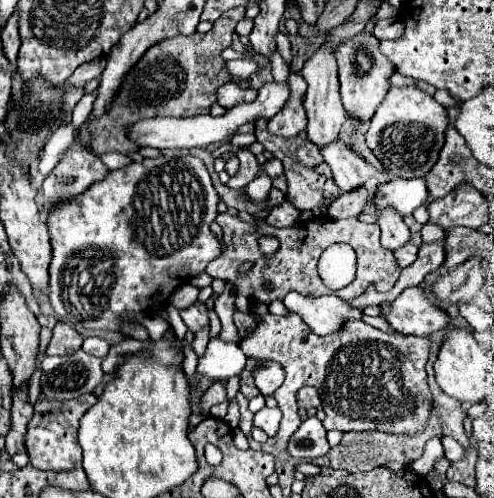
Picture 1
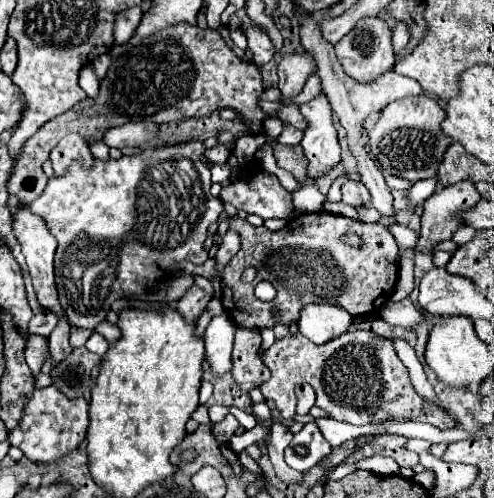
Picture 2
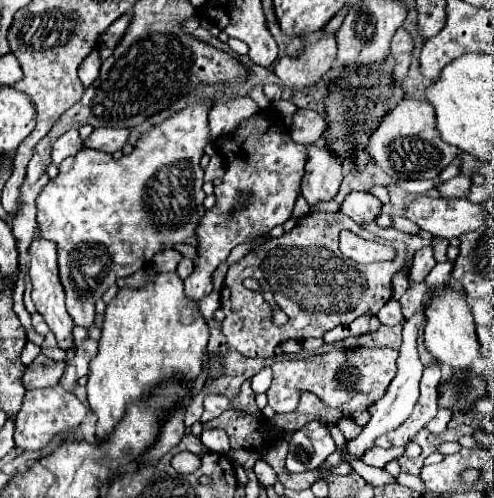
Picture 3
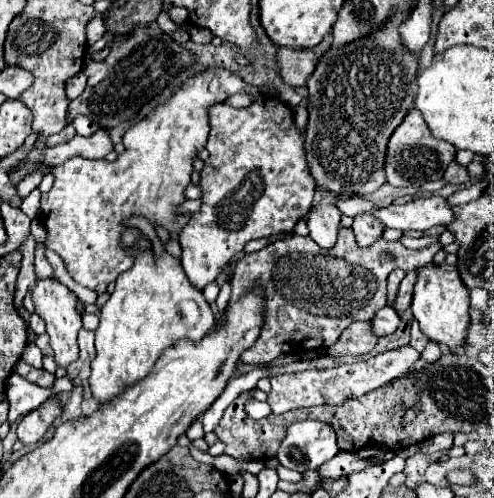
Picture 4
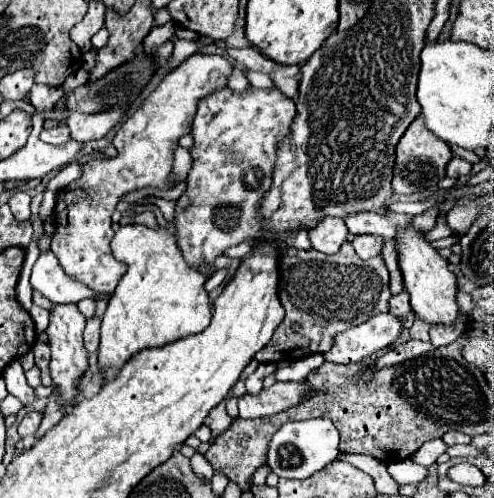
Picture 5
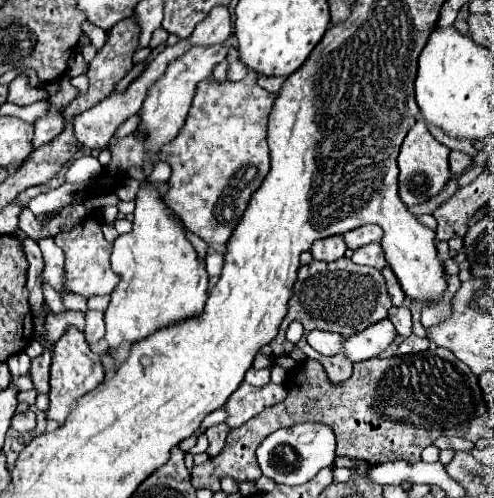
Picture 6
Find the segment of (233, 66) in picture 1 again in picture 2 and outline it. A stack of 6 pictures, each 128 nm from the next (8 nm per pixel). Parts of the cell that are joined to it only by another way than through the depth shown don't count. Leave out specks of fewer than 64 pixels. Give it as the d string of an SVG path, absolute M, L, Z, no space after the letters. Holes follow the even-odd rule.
M248 30L246 36L248 36L248 48L254 54L254 64L258 68L262 68L264 64L268 64L272 60L274 46L272 46L270 38L264 32L260 32L260 30Z

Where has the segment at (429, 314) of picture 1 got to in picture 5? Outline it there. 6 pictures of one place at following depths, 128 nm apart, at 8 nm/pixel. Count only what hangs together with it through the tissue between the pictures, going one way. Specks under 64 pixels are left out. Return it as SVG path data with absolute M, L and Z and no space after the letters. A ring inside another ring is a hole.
M382 312L372 316L368 322L350 328L336 336L334 346L324 354L328 362L360 362L366 356L372 356L380 348L390 346L400 336L402 324L390 312Z

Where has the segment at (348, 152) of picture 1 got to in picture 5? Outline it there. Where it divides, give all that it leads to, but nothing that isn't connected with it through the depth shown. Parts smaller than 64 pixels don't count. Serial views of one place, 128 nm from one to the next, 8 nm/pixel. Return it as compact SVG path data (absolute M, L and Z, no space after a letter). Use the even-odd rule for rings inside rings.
M360 234L352 240L352 246L360 258L372 258L372 256L380 254L382 244L384 244L384 238L372 236L372 234Z

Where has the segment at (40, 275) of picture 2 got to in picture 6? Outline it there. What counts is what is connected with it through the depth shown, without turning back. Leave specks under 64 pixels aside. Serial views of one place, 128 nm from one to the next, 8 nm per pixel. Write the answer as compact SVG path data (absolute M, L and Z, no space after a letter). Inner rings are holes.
M68 326L64 336L52 348L52 366L50 366L50 408L48 418L62 424L70 414L72 406L80 396L94 390L104 380L104 368L100 364L100 356L90 352L90 346L84 340L84 332L76 326Z

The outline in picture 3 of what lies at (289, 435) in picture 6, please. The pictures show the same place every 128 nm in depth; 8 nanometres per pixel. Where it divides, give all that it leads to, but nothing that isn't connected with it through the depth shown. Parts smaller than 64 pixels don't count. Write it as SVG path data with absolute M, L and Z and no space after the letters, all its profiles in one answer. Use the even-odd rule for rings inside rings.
M310 422L302 430L294 432L288 442L286 468L290 472L308 472L316 470L328 454L336 448L330 430L322 422Z

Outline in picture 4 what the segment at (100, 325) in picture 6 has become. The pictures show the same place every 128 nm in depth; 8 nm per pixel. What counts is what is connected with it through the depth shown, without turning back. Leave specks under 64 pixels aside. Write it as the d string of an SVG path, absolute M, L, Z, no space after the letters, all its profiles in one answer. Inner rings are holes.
M82 328L80 334L78 334L78 344L80 344L80 358L66 368L66 372L68 372L66 376L70 380L74 380L82 368L90 366L90 362L94 358L94 332Z

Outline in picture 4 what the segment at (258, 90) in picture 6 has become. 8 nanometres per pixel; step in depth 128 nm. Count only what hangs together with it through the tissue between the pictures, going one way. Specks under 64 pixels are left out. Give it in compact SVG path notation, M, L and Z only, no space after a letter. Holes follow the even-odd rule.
M264 96L264 100L256 100L248 108L240 110L226 104L212 106L206 150L210 152L210 158L206 160L206 168L202 172L202 208L192 214L192 220L180 234L182 268L190 284L198 290L212 284L230 258L242 252L250 240L286 230L290 232L298 218L308 214L316 188L304 152L304 136L294 126L292 110L280 98Z

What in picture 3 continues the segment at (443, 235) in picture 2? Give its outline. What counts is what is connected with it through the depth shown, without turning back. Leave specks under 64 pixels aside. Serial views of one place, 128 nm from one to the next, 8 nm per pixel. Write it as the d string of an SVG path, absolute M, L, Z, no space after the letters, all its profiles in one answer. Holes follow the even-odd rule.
M458 174L452 180L440 184L438 192L442 198L466 198L470 194L470 186L472 186L472 180L464 174ZM432 244L430 246L424 246L420 248L416 254L414 254L414 260L412 260L412 268L408 272L408 278L410 282L424 282L424 278L428 276L428 272L434 268L436 260L434 260L434 248Z

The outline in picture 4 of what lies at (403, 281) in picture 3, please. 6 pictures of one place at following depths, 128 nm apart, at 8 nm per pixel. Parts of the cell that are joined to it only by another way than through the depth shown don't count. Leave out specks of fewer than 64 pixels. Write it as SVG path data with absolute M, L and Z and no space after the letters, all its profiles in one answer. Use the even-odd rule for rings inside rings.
M392 270L390 276L388 276L388 304L392 304L396 300L396 294L398 294L398 286L404 278L404 270Z

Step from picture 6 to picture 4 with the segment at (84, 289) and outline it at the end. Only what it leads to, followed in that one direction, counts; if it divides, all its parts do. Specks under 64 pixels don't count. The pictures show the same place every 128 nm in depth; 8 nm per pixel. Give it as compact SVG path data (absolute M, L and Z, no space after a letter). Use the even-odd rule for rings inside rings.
M206 70L204 74L190 78L184 82L184 86L162 106L158 106L146 120L140 120L134 124L126 134L124 134L124 146L126 152L120 154L114 162L108 160L88 160L74 156L66 160L64 164L58 164L52 168L54 172L54 186L50 192L44 192L40 198L40 222L44 224L48 238L46 238L46 248L54 250L58 256L68 266L70 276L74 282L102 294L106 292L108 284L114 282L122 272L130 270L134 264L134 258L140 252L146 252L152 248L152 242L146 234L140 232L140 238L132 246L122 246L122 234L130 226L124 224L126 218L132 216L144 216L150 220L150 224L162 226L170 234L180 234L182 228L188 224L190 214L178 214L178 208L186 202L186 188L190 184L192 176L192 162L198 156L198 150L206 146L208 134L210 134L210 118L208 118L208 108L212 104L224 102L228 96L238 94L238 92L248 92L252 100L260 100L264 94L258 86L246 84L238 76L230 74L228 70Z

